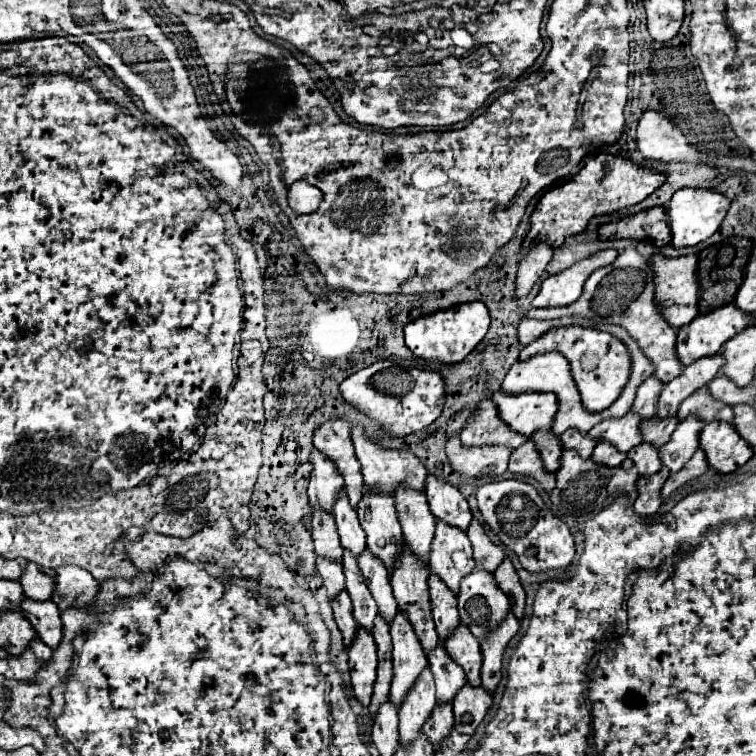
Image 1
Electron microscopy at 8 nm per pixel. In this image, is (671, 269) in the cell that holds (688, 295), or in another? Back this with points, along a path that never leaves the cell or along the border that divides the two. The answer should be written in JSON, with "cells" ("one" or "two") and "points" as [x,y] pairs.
{"cells":"one","points":[[686,281]]}

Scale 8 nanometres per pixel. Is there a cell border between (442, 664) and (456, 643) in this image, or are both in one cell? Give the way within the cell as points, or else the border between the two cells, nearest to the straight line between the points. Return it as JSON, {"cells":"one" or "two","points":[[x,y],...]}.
{"cells":"two","points":[[444,646],[445,650],[447,651],[447,654],[450,655],[450,657],[465,671],[467,684]]}

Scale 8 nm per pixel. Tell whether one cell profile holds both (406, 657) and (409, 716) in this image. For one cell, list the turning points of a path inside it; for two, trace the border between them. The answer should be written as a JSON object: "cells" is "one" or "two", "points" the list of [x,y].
{"cells":"two","points":[[399,708],[402,706],[404,699],[410,694],[410,689],[414,687],[414,683],[416,683],[420,673],[428,667]]}

